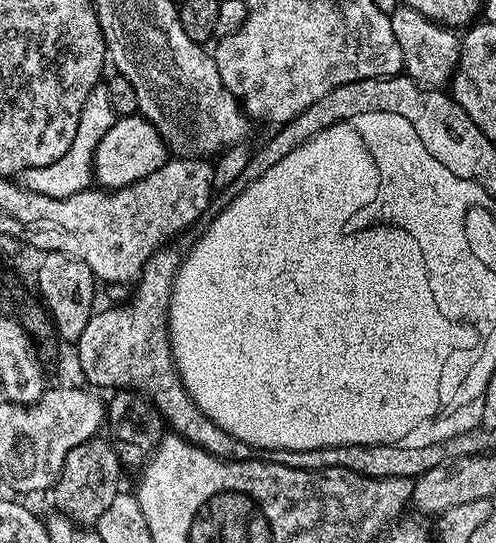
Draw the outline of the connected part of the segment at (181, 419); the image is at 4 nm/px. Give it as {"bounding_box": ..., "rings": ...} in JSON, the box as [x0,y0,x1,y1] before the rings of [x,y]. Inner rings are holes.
{"bounding_box":[78,242,445,478],"rings":[[[168,242],[157,248],[135,281],[136,293],[121,308],[111,306],[104,313],[92,315],[82,331],[78,354],[82,370],[89,385],[101,384],[111,390],[131,390],[148,397],[164,417],[164,423],[175,435],[186,442],[206,450],[206,454],[219,460],[265,460],[267,464],[281,464],[291,468],[345,468],[374,478],[423,476],[434,466],[444,463],[445,445],[430,444],[409,448],[402,444],[347,444],[318,450],[274,450],[251,448],[246,442],[235,440],[222,426],[218,426],[190,398],[180,381],[176,364],[172,360],[172,343],[168,341],[168,303],[172,297],[172,283],[180,268],[182,248]]]}

